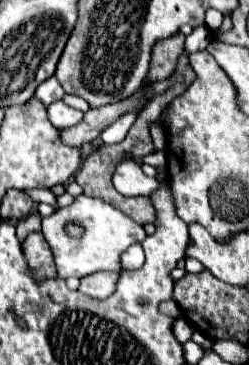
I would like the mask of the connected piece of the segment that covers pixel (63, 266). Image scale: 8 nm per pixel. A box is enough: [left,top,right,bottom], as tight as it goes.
[42,195,146,277]

